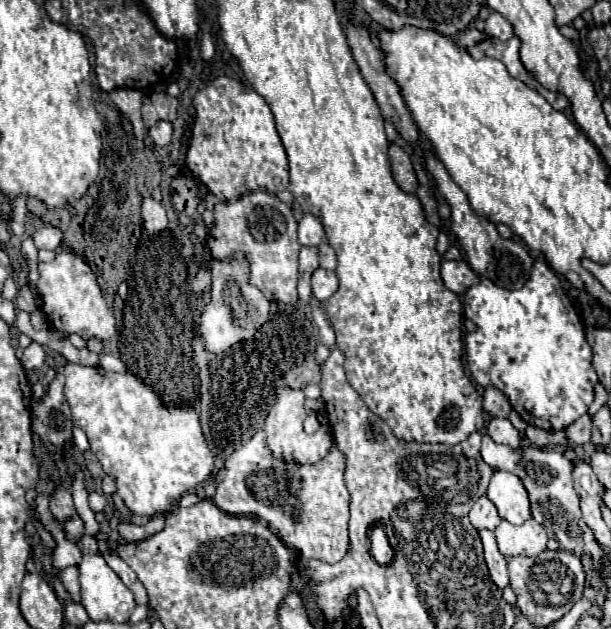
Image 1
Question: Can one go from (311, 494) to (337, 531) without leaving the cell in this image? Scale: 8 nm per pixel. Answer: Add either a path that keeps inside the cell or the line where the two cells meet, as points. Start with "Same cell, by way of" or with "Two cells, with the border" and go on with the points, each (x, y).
Same cell, by way of (337, 526)

